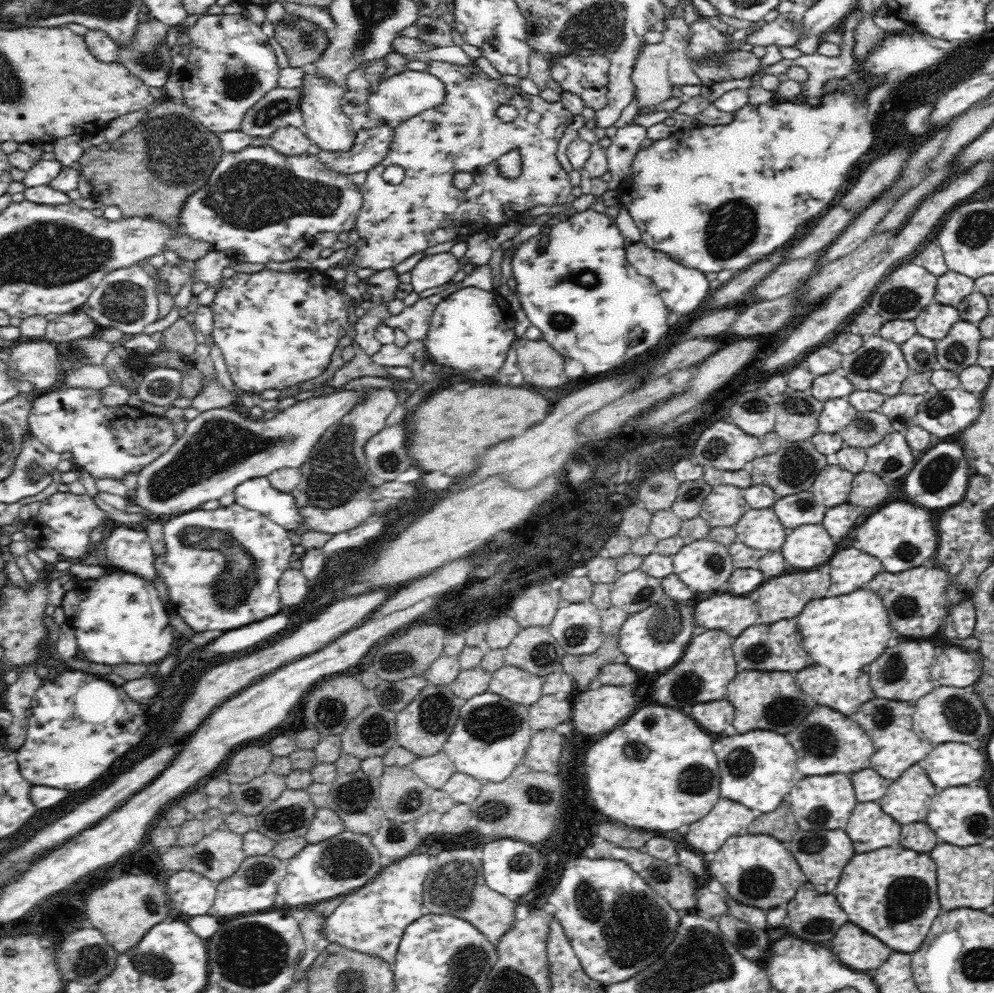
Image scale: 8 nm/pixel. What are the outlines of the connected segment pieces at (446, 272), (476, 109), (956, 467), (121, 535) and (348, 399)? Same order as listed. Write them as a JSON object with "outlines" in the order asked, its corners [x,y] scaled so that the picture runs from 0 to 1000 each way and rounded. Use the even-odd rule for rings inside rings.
{"outlines":[[[[453,254],[435,256],[425,260],[414,272],[412,278],[416,294],[423,295],[431,290],[439,290],[454,284],[455,279],[463,272],[461,261]]],[[[433,60],[427,63],[427,70],[445,83],[448,91],[446,103],[437,111],[430,111],[398,125],[387,157],[369,171],[368,181],[361,187],[365,200],[356,228],[360,240],[368,244],[367,249],[362,250],[354,262],[360,270],[378,273],[394,271],[439,246],[455,246],[460,240],[491,235],[507,226],[519,224],[524,215],[541,206],[568,208],[579,200],[575,196],[576,187],[571,173],[567,172],[559,159],[562,141],[577,118],[565,102],[550,103],[542,96],[525,94],[522,87],[508,86],[493,79],[478,62],[461,66],[445,60]],[[507,106],[517,107],[521,112],[519,121],[505,123],[499,117],[499,111]],[[516,149],[525,151],[525,175],[517,181],[509,181],[502,177],[499,161]],[[394,165],[404,167],[407,171],[406,181],[398,186],[384,180],[384,174]],[[480,169],[485,169],[485,175],[481,174]],[[463,173],[476,175],[473,189],[463,190],[457,186],[457,177]]],[[[947,445],[924,457],[923,467],[911,479],[909,495],[924,510],[948,514],[967,505],[974,494],[974,463],[964,445]]],[[[119,531],[105,541],[108,571],[119,576],[130,576],[155,587],[159,579],[147,534]]],[[[374,390],[348,391],[338,393],[328,399],[316,397],[308,403],[300,403],[298,407],[283,413],[271,423],[258,424],[246,417],[239,417],[233,411],[214,411],[203,414],[199,419],[189,424],[183,439],[174,447],[169,455],[151,467],[139,478],[139,490],[134,495],[136,508],[146,516],[153,518],[183,518],[189,514],[199,513],[202,508],[210,504],[219,504],[234,494],[247,483],[257,480],[270,480],[276,473],[282,471],[303,471],[314,458],[320,443],[324,441],[330,431],[338,427],[343,421],[351,418],[361,407],[370,401]]]]}

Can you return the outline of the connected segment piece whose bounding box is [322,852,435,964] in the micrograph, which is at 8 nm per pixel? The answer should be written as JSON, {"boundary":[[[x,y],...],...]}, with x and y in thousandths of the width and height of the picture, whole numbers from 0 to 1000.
{"boundary":[[[418,858],[385,873],[378,884],[368,892],[347,901],[340,913],[327,923],[324,942],[331,951],[380,963],[387,969],[396,971],[408,935],[427,920],[427,888],[437,871],[435,861]]]}

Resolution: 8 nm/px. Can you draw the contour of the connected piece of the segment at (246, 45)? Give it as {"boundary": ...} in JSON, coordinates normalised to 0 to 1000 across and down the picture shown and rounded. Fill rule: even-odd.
{"boundary":[[[209,14],[197,20],[189,30],[191,54],[188,65],[181,75],[184,93],[183,102],[191,109],[199,124],[216,134],[242,131],[246,116],[262,104],[269,93],[280,89],[282,66],[276,50],[270,44],[271,38],[261,24],[243,14]]]}

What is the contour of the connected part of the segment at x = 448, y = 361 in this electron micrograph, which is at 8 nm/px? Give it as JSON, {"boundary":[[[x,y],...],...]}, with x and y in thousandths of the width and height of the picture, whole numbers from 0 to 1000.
{"boundary":[[[467,288],[439,306],[434,318],[427,349],[432,363],[457,373],[473,373],[483,379],[497,379],[505,369],[509,354],[521,340],[517,333],[519,318],[512,305],[499,293],[489,293],[481,288]]]}

